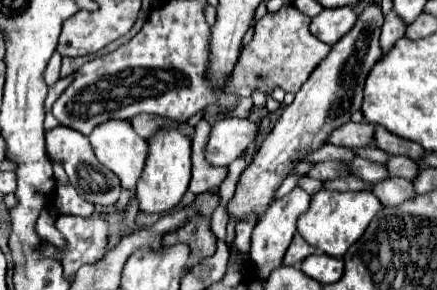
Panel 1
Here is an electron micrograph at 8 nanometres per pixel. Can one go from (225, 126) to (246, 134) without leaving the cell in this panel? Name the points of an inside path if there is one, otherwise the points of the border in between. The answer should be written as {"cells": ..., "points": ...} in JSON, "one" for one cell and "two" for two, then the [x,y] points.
{"cells":"one","points":[[237,130]]}

